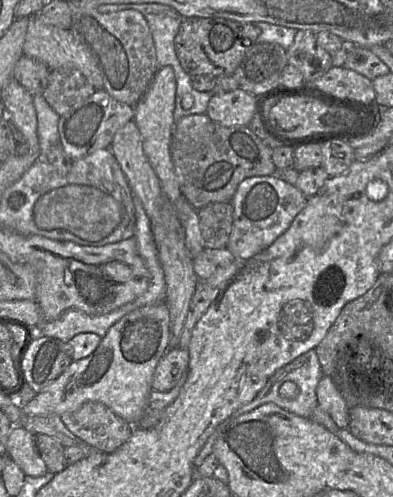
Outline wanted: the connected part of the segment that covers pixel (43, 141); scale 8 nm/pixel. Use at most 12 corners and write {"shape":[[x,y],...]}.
{"shape":[[32,95],[41,152],[59,142],[57,114],[40,95]]}

